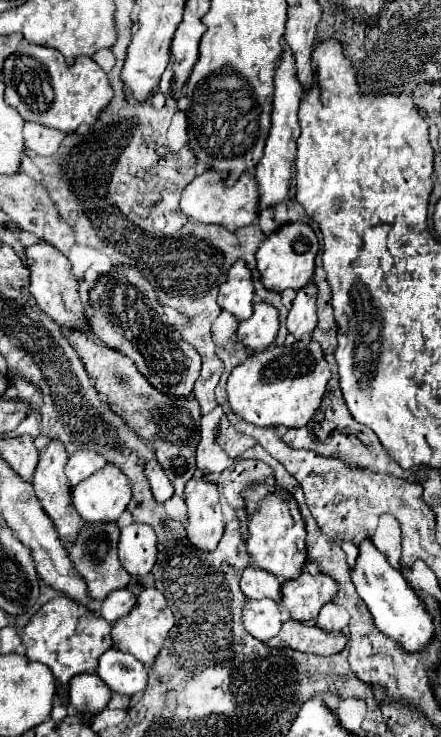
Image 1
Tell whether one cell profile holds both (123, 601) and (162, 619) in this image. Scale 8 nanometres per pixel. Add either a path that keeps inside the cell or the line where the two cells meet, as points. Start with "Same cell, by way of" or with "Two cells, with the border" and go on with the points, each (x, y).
Two cells, with the border (111, 624), (114, 624), (117, 620), (120, 620), (120, 617), (131, 612), (136, 604), (137, 597)

